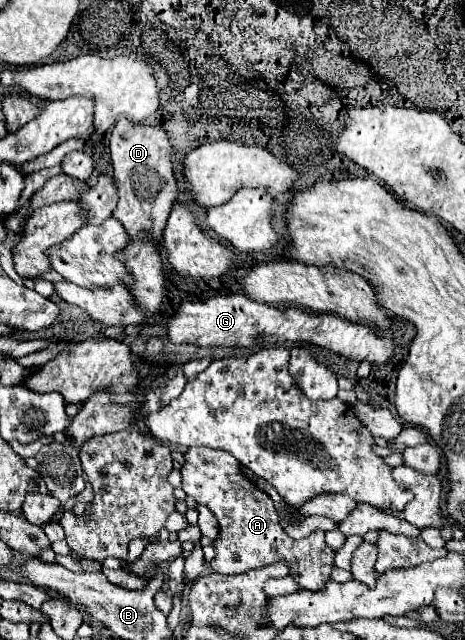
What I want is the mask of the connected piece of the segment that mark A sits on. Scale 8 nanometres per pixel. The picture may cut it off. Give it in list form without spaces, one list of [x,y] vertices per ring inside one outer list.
[[[190,448],[184,454],[180,474],[182,490],[196,498],[196,502],[206,504],[220,524],[220,534],[212,544],[216,552],[210,562],[212,572],[220,576],[246,574],[248,570],[264,568],[274,562],[286,562],[290,566],[288,576],[292,576],[306,590],[318,590],[330,578],[334,568],[334,550],[326,544],[325,532],[316,530],[300,540],[290,538],[278,522],[272,498],[240,472],[240,464],[228,452]]]

